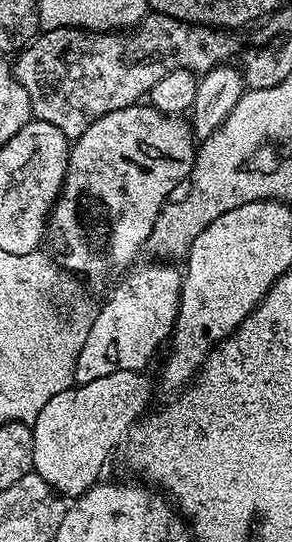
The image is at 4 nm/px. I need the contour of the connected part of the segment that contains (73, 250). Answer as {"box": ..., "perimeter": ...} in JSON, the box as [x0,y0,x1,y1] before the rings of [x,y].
{"box":[46,105,197,276],"perimeter":[[[137,105],[98,117],[71,144],[64,189],[48,214],[46,247],[51,258],[77,276],[100,275],[122,266],[131,257],[136,242],[147,236],[158,213],[169,202],[171,191],[191,176],[197,150],[189,120],[179,115],[164,115],[157,107]]]}

